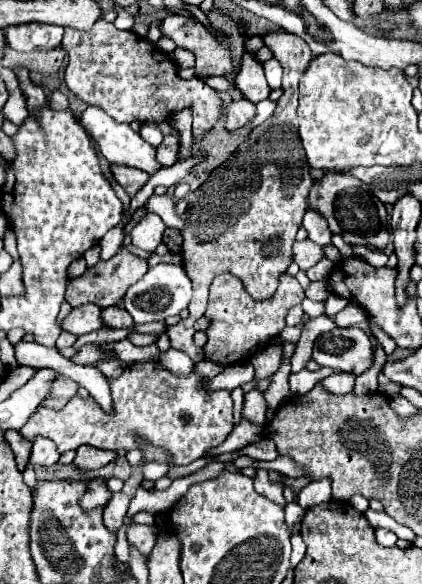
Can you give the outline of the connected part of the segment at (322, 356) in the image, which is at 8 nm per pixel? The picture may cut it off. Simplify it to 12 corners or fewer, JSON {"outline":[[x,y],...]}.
{"outline":[[360,328],[316,338],[320,366],[362,374],[372,366],[372,342]]}

